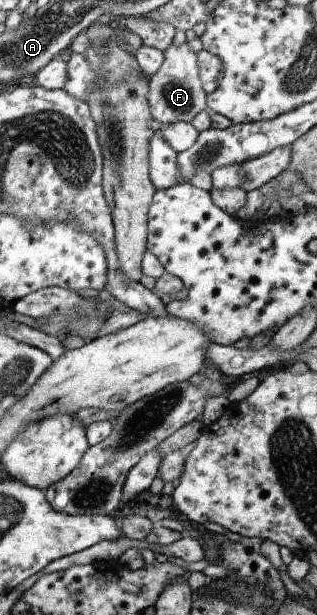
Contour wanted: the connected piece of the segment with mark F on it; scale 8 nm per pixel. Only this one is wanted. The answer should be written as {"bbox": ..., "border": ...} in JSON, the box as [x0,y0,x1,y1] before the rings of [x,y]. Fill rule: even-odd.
{"bbox":[149,41,209,126],"border":[[[185,41],[182,44],[171,43],[165,51],[166,59],[161,69],[152,76],[149,103],[157,126],[177,123],[177,121],[193,122],[193,119],[208,109],[207,98],[209,95],[203,87],[201,79],[201,61],[199,52],[192,51]]]}

